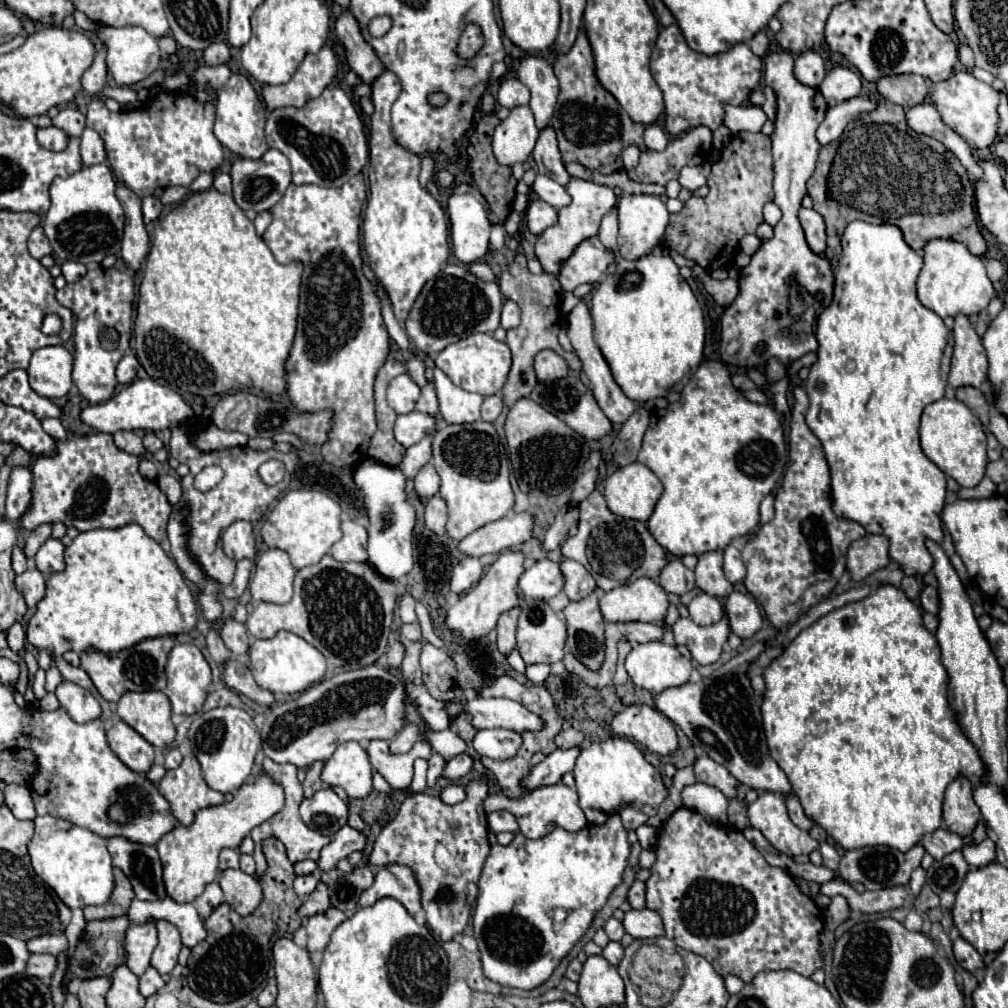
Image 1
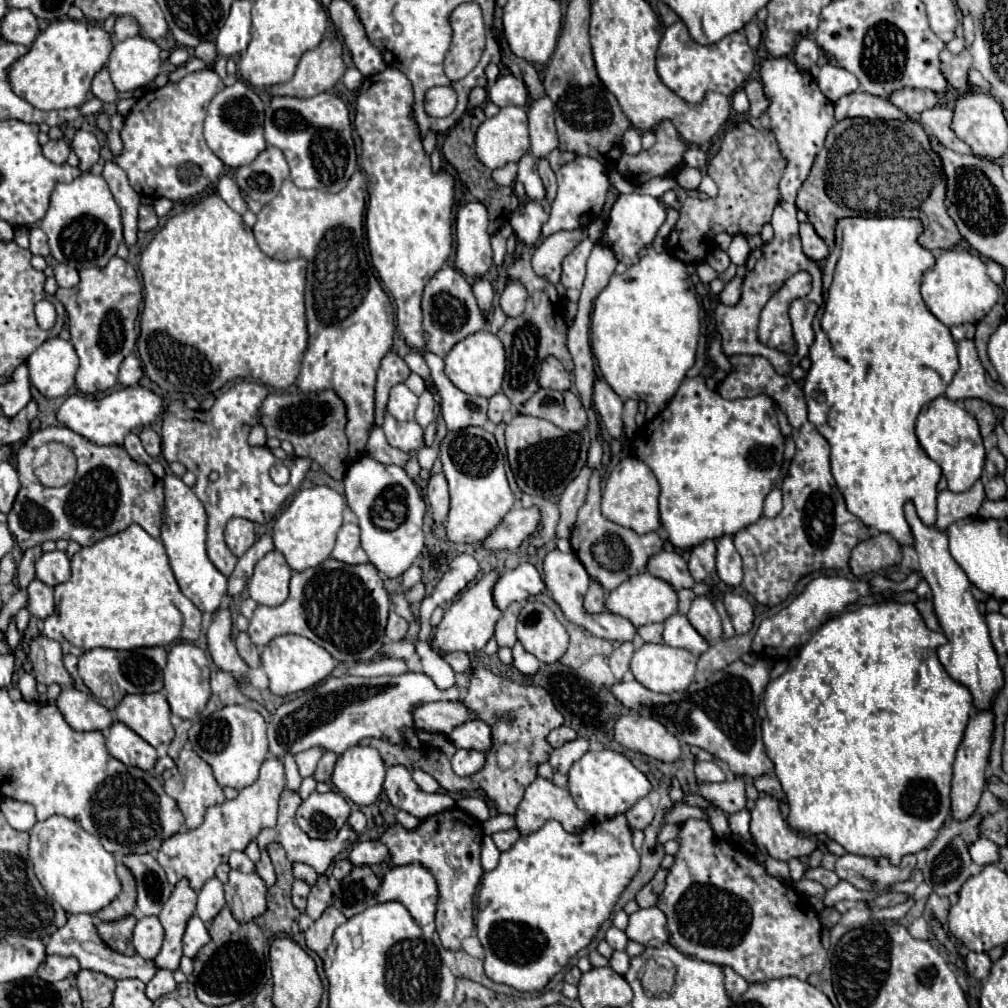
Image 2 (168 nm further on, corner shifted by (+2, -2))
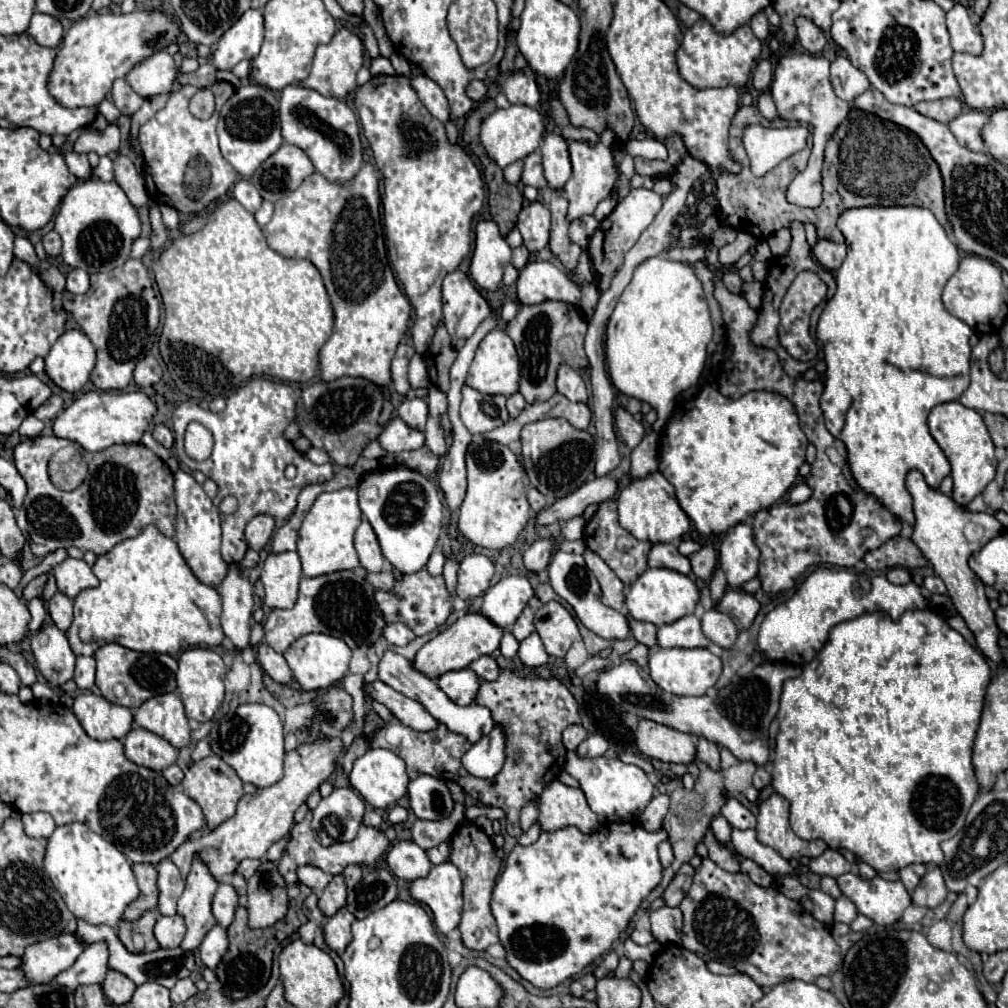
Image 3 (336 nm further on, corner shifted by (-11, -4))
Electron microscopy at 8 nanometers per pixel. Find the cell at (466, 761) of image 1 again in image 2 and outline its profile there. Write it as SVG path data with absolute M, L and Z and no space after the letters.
M458 749L454 753L454 757L452 757L452 769L460 777L466 777L466 775L476 773L482 765L484 765L484 753L480 753L480 751Z

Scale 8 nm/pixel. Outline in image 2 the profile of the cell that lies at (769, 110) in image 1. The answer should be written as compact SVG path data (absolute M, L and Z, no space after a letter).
M750 79L746 85L744 85L744 91L750 99L750 111L748 111L748 117L760 117L762 113L768 111L770 107L770 97L764 93L762 85L756 81L756 79Z

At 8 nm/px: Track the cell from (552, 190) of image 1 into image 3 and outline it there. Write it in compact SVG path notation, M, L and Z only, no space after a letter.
M535 151L535 153L525 157L525 167L523 167L521 181L525 185L535 187L535 189L545 189L545 177L543 177L543 167L541 167L539 151Z

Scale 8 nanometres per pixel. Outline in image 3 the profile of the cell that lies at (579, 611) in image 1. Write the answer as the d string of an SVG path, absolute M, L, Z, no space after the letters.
M585 549L583 553L587 567L595 573L601 591L603 591L603 603L615 611L623 611L625 607L625 585L621 583L621 579L607 567L607 563L595 555L591 549Z

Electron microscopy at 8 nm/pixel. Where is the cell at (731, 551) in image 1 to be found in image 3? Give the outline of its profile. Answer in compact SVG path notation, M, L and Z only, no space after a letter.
M749 523L735 525L723 537L719 547L719 565L731 587L739 589L745 581L757 577L759 555L759 547L753 541L753 527Z

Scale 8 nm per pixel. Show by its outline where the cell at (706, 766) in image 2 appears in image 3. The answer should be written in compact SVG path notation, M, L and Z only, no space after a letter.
M699 737L697 739L697 757L701 761L705 761L709 767L719 769L719 747L717 747L717 743L713 743L705 737Z

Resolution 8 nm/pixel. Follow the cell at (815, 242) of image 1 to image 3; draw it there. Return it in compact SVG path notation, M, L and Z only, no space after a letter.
M819 239L817 245L813 247L813 255L827 271L835 271L841 267L841 263L845 259L847 247L833 243L833 241L827 241L827 239Z

